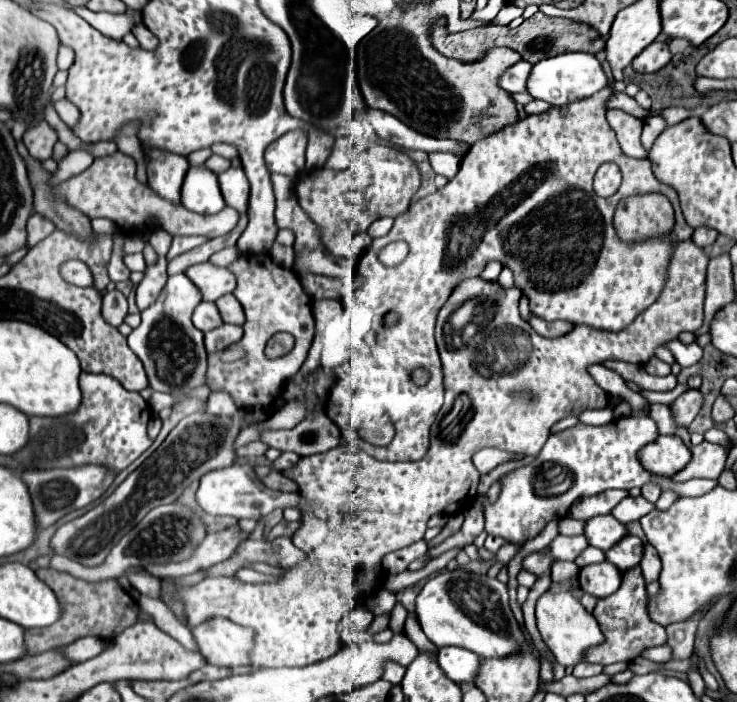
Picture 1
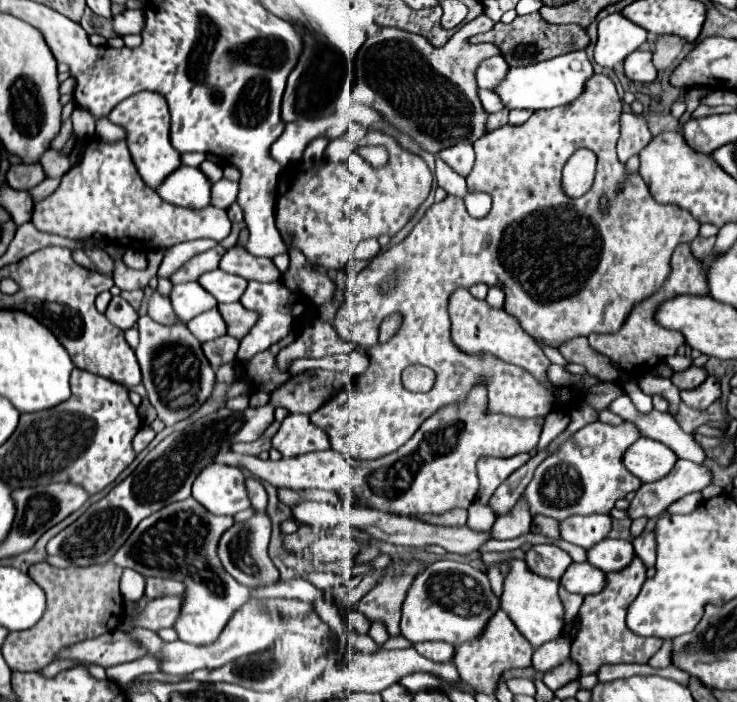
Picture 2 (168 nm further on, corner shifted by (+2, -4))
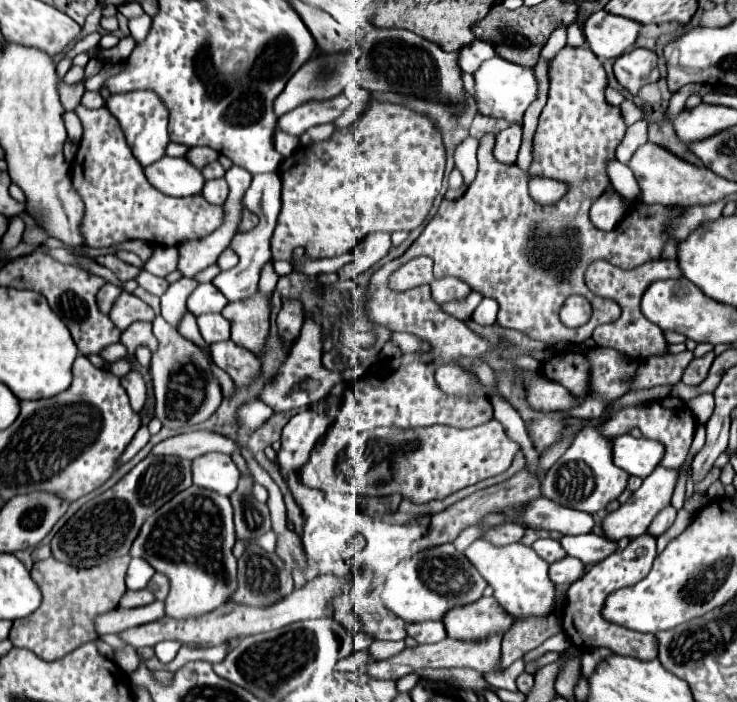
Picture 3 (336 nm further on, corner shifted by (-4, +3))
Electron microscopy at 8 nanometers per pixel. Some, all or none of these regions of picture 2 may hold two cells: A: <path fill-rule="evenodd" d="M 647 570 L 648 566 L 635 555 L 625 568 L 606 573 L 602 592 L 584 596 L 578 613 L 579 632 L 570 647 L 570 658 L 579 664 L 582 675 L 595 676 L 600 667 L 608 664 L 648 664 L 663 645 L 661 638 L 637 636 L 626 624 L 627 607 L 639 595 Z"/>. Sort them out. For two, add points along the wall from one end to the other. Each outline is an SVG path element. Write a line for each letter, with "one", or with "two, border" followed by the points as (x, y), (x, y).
A: one

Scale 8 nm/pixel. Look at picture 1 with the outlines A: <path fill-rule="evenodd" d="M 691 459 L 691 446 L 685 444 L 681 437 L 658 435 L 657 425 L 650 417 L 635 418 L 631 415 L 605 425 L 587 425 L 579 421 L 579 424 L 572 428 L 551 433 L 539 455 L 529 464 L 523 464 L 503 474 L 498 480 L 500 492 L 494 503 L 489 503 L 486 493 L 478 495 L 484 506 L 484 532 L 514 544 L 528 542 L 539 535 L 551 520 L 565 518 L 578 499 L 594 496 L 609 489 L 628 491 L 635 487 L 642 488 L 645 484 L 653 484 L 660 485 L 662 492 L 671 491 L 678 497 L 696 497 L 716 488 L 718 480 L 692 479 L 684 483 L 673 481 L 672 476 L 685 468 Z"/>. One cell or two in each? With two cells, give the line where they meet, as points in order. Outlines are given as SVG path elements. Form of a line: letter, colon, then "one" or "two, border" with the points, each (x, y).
A: two, border (658, 437), (650, 441), (638, 453), (640, 463), (654, 474), (671, 477)

